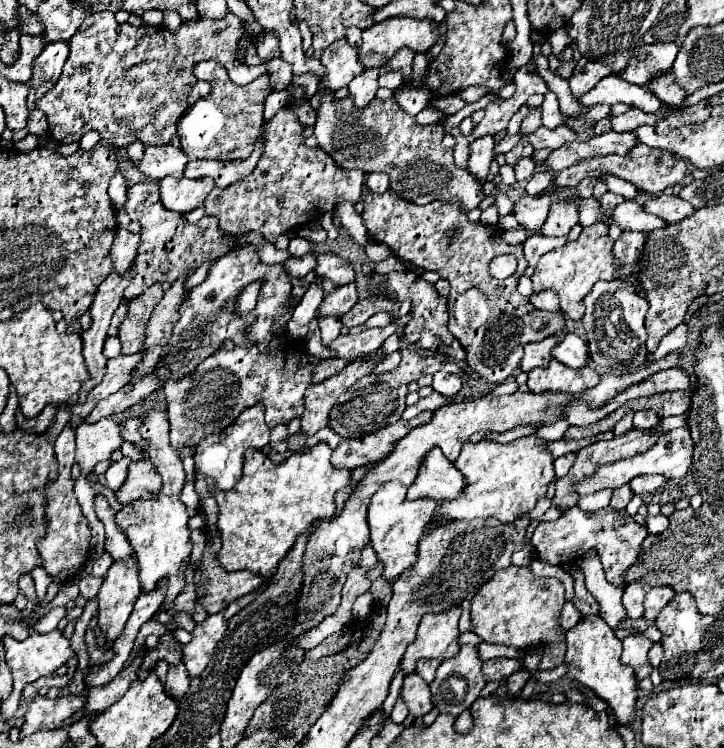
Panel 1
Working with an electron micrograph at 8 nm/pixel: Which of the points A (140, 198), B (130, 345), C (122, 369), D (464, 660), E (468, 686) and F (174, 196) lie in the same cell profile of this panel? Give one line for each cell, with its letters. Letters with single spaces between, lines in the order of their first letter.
A
B
C
D E
F

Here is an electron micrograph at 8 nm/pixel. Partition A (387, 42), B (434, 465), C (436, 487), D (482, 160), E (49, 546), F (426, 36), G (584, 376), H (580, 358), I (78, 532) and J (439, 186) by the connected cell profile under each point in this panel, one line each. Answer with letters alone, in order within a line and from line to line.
A F
B C
D
E I
G
H
J

